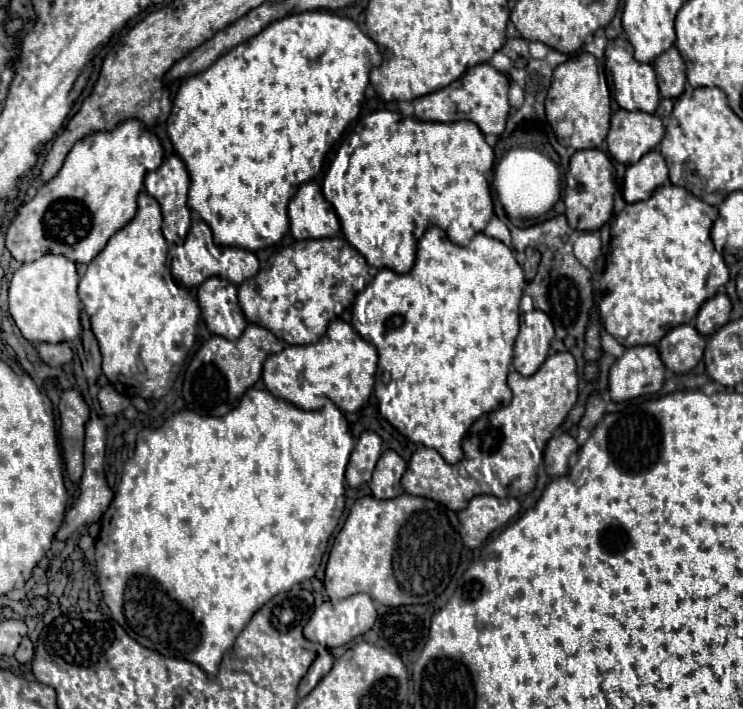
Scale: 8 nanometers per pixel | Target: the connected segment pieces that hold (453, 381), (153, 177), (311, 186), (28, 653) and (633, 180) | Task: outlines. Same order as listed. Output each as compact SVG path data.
M432 226L430 230L426 230L426 234L418 240L418 252L416 252L416 264L408 274L396 274L388 268L382 268L376 278L362 290L358 292L356 300L354 300L354 310L352 310L352 326L356 328L356 332L368 340L370 344L374 344L378 348L378 370L376 370L376 388L374 394L378 398L378 406L380 406L380 414L382 418L386 418L400 434L404 434L408 440L416 442L416 444L424 444L428 448L434 448L442 454L442 458L446 458L446 462L450 464L458 464L464 458L462 452L462 438L466 436L468 428L486 412L490 410L498 410L502 406L510 404L510 388L508 388L507 377L510 370L510 362L512 362L512 352L514 352L514 340L518 336L518 304L522 298L526 286L526 278L524 272L520 268L520 264L516 262L512 250L504 244L498 242L494 238L486 238L486 234L476 234L468 246L458 246L454 242L450 242L446 238L446 234Z
M176 154L168 156L158 170L146 176L144 186L162 208L162 232L166 240L170 244L182 244L191 226L191 212L186 204L190 174L184 162Z
M304 182L288 204L290 232L296 240L330 238L340 232L334 206L322 196L314 182Z
M22 638L22 642L20 642L14 658L16 658L20 664L26 664L26 662L32 660L32 656L34 656L34 646L32 646L30 638Z
M652 150L644 154L636 164L626 168L624 176L624 200L640 202L652 196L652 192L668 182L668 166L660 152Z

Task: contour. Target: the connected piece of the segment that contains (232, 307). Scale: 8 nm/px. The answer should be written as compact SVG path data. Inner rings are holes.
M212 276L198 288L198 304L202 308L202 318L212 334L224 336L228 340L240 338L246 328L244 314L238 306L236 286L224 278Z

